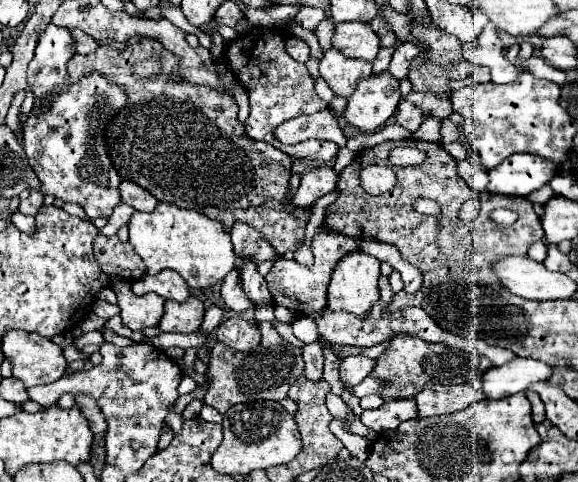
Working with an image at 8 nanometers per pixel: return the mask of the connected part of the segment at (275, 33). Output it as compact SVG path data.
M254 28L248 34L242 34L234 42L226 44L226 62L236 76L238 84L246 88L248 98L250 98L250 116L244 122L246 134L252 140L262 140L272 144L276 150L286 152L288 156L294 158L308 158L314 162L334 162L338 154L338 146L328 140L306 140L300 142L298 146L286 146L274 138L274 128L288 120L301 114L312 114L318 110L324 110L328 104L316 94L314 82L306 70L304 64L298 64L292 60L286 50L284 42L290 38L290 32L282 28Z

